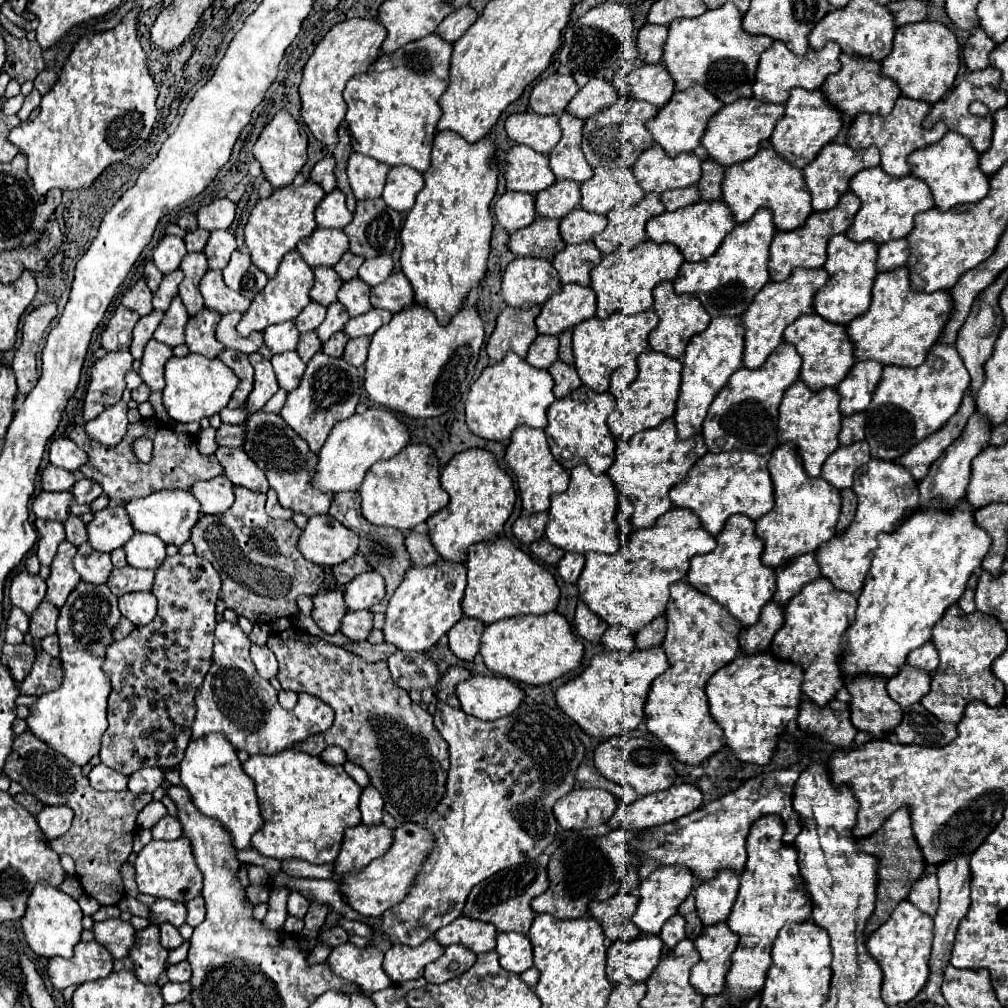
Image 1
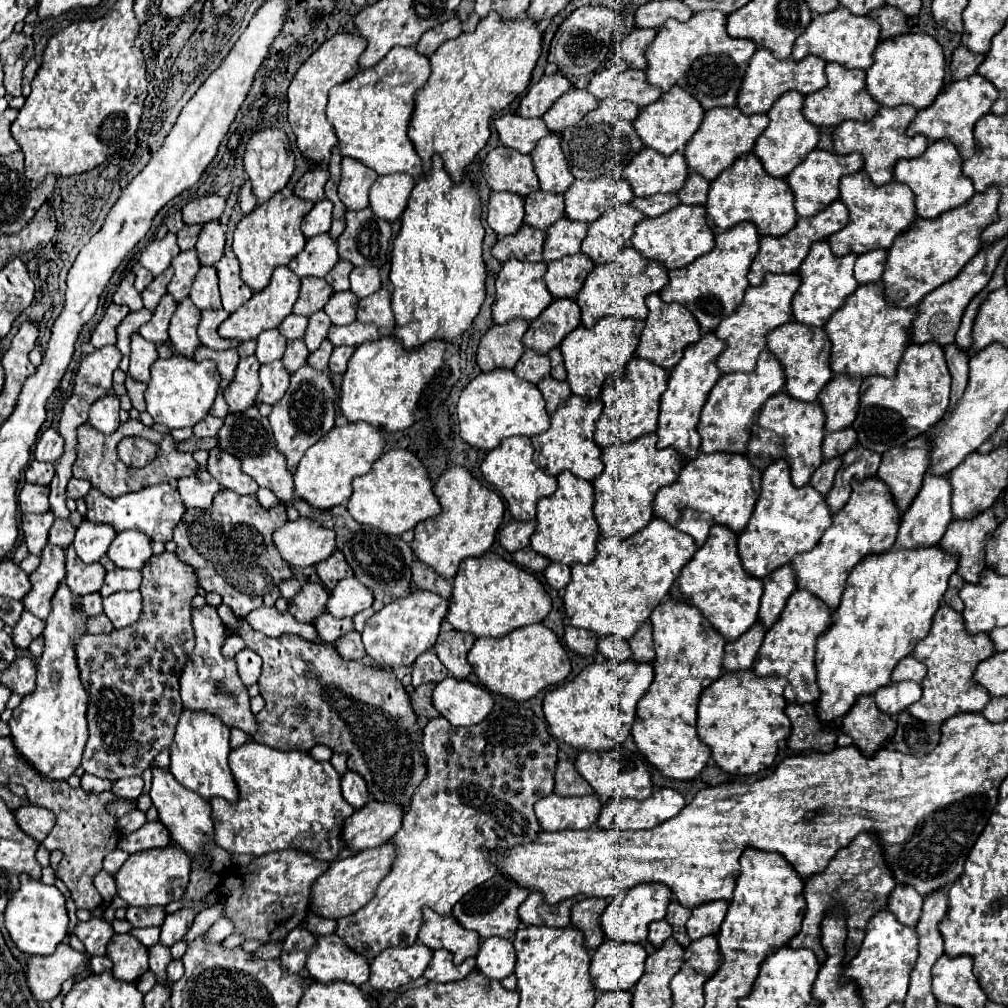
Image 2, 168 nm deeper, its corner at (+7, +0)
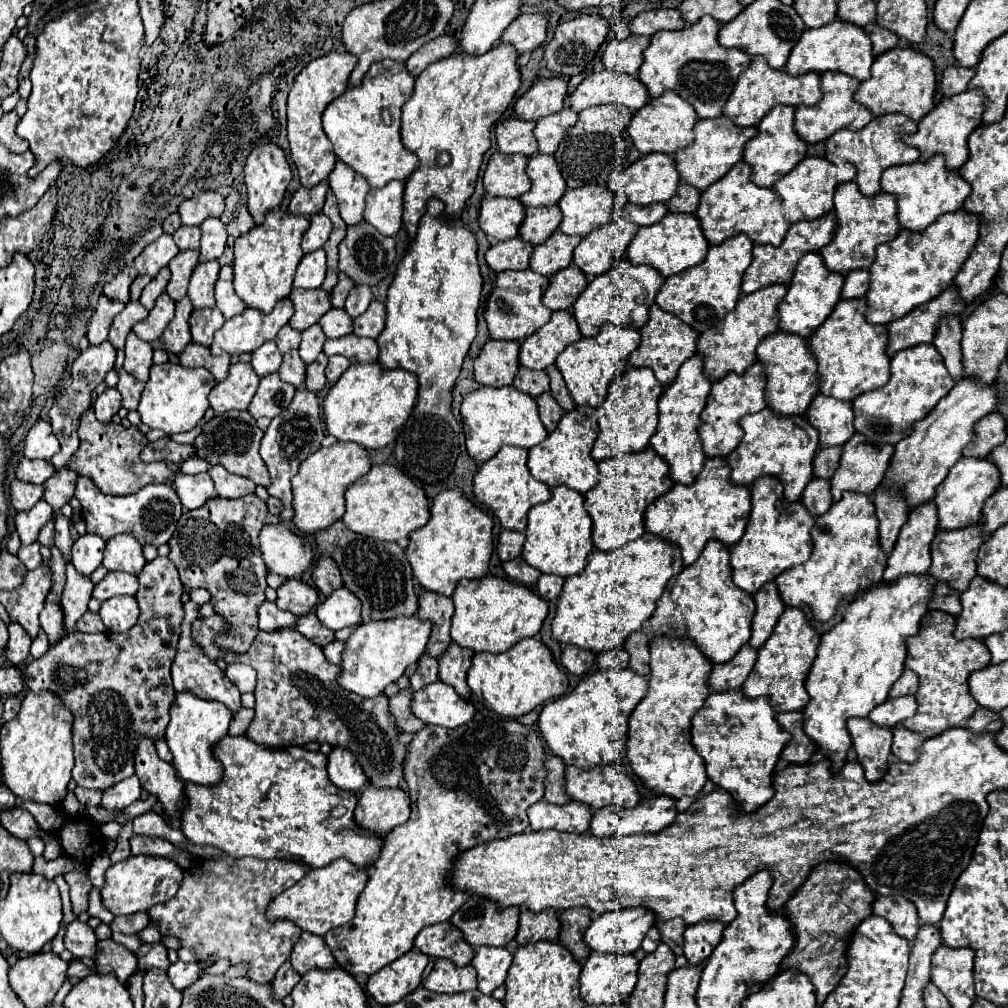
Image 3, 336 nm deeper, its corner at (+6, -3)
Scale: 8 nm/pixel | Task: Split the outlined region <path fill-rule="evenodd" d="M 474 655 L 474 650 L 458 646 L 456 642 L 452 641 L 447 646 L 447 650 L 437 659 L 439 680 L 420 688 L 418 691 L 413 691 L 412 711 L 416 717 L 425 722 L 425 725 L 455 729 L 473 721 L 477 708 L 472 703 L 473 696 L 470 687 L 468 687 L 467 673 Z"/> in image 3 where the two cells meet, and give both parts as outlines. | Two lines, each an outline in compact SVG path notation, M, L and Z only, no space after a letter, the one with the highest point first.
M452 641L447 646L447 650L437 659L439 664L439 679L454 687L456 693L465 700L473 699L467 683L467 673L474 655L474 650L458 646L456 642Z
M437 680L418 691L413 691L412 711L425 725L455 729L468 725L477 713L472 703L459 696L449 684Z

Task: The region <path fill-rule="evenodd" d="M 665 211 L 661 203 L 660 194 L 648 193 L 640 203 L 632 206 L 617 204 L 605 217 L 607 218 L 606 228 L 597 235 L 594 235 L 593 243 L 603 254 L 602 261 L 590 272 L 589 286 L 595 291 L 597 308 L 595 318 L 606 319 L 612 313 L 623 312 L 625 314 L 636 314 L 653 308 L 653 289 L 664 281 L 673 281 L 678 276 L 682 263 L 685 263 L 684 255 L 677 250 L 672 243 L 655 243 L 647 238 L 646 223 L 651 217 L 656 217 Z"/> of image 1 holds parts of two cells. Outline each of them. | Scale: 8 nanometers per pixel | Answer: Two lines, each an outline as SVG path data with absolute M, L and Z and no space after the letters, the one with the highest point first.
M648 193L640 203L632 206L617 204L605 217L607 218L606 228L597 235L594 235L593 243L600 249L602 254L614 253L614 251L627 251L636 247L638 243L647 240L646 223L651 217L656 217L665 211L661 203L660 194Z
M650 238L627 251L603 254L602 261L590 272L589 286L595 291L595 318L606 319L612 313L636 314L653 308L653 289L678 276L684 255L672 243L655 243Z

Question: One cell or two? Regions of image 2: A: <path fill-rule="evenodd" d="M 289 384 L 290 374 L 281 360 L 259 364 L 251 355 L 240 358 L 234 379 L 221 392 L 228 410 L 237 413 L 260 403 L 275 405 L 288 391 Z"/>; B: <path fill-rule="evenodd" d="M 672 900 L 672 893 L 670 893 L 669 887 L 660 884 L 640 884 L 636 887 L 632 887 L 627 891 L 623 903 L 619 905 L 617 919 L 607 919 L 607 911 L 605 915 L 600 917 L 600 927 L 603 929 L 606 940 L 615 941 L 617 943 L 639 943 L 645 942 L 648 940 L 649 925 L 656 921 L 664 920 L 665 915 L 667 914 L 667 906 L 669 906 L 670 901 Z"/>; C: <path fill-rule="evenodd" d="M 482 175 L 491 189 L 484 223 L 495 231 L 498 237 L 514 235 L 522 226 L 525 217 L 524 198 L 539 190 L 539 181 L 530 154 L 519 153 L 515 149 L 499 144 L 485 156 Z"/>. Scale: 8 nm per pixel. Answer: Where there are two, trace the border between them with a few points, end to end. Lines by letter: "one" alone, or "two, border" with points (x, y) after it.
A: two, border (260, 364), (257, 373), (260, 386), (254, 401), (256, 404)
B: one
C: two, border (491, 192), (508, 190), (515, 192), (523, 198)

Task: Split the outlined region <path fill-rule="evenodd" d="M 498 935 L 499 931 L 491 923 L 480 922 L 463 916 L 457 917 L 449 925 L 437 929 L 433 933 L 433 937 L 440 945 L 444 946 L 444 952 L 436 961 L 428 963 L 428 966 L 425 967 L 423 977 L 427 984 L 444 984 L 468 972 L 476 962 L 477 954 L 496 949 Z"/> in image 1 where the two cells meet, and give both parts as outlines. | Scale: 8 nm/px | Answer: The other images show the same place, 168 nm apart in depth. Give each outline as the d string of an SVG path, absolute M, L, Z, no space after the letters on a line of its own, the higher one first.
M457 917L433 933L434 939L444 948L459 944L468 947L473 953L486 953L496 949L499 931L491 923L480 922L469 917Z
M452 944L444 948L443 955L428 963L423 977L427 984L444 984L469 971L476 962L477 953L464 945Z

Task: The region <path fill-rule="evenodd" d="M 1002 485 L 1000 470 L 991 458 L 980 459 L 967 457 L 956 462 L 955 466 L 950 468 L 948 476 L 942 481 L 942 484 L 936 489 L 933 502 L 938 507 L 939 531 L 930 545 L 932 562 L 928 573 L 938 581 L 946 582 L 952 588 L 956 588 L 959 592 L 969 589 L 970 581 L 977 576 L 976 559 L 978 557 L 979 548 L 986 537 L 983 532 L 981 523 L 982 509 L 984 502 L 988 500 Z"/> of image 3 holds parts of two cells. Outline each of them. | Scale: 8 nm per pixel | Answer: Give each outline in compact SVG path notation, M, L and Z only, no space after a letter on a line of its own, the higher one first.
M967 457L956 462L950 468L948 476L936 489L933 502L938 507L939 529L957 530L981 523L984 502L1002 485L1000 470L991 458Z
M982 523L958 528L957 530L939 529L930 545L932 562L928 573L938 581L946 582L959 592L969 589L970 581L977 576L976 559L979 548L986 541Z

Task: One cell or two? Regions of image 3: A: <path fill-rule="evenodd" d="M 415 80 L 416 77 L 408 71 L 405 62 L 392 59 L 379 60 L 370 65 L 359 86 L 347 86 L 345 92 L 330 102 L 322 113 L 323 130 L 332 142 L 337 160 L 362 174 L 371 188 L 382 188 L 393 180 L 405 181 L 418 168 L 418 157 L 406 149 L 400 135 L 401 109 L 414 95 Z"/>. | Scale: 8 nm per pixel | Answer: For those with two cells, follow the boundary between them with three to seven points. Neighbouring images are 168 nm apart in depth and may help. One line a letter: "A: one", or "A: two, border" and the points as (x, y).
A: one

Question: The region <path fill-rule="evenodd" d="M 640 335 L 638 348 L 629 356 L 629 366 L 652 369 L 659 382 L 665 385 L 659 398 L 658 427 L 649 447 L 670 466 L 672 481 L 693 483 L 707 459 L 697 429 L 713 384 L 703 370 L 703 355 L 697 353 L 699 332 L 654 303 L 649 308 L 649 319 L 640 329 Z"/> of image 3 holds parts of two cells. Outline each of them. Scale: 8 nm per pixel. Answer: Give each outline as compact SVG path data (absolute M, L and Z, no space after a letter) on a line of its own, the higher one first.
M655 303L649 308L649 319L640 329L640 335L641 342L638 348L629 356L629 366L652 369L662 385L670 385L676 379L680 365L697 353L699 332Z
M696 353L688 358L677 372L676 379L665 385L659 398L657 430L650 439L651 447L670 466L670 478L675 483L690 484L700 474L707 459L698 435L700 414L707 403L713 380L703 370L704 357Z

